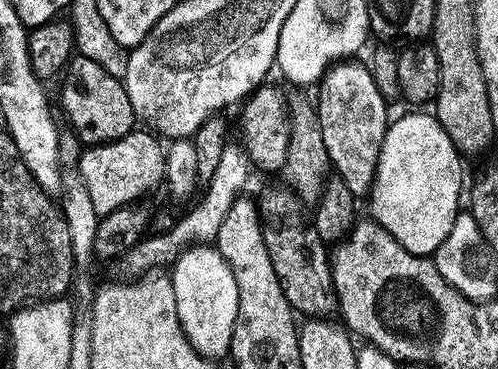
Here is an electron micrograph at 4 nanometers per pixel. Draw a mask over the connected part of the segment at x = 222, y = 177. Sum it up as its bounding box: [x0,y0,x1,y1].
[121,142,251,277]

